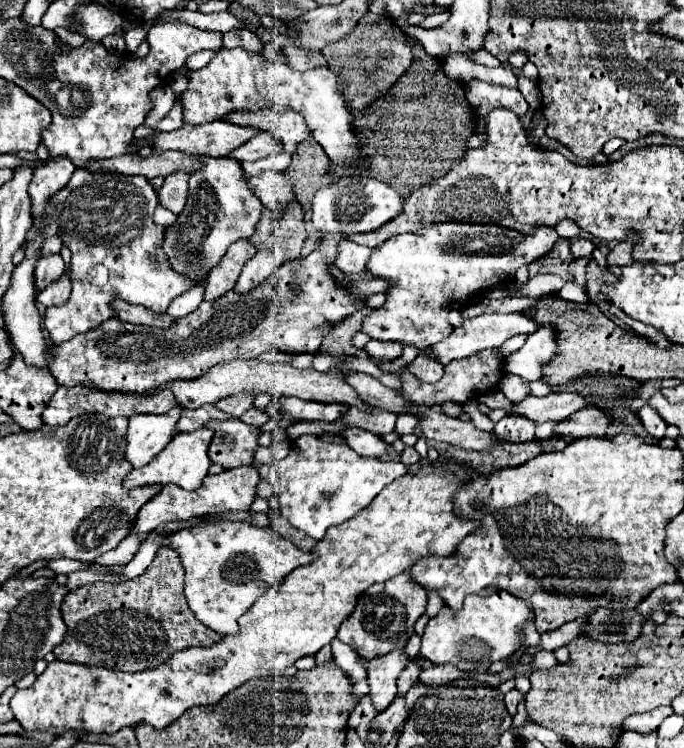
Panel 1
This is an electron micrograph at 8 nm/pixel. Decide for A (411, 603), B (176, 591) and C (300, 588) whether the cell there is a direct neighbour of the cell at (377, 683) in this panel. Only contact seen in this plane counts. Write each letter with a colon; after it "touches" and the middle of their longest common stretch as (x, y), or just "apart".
A: touches (384, 654)
B: apart
C: apart

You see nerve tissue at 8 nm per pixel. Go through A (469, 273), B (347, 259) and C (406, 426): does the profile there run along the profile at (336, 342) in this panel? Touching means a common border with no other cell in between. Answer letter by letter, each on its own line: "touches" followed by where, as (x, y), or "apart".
A: touches (363, 319)
B: apart
C: apart

